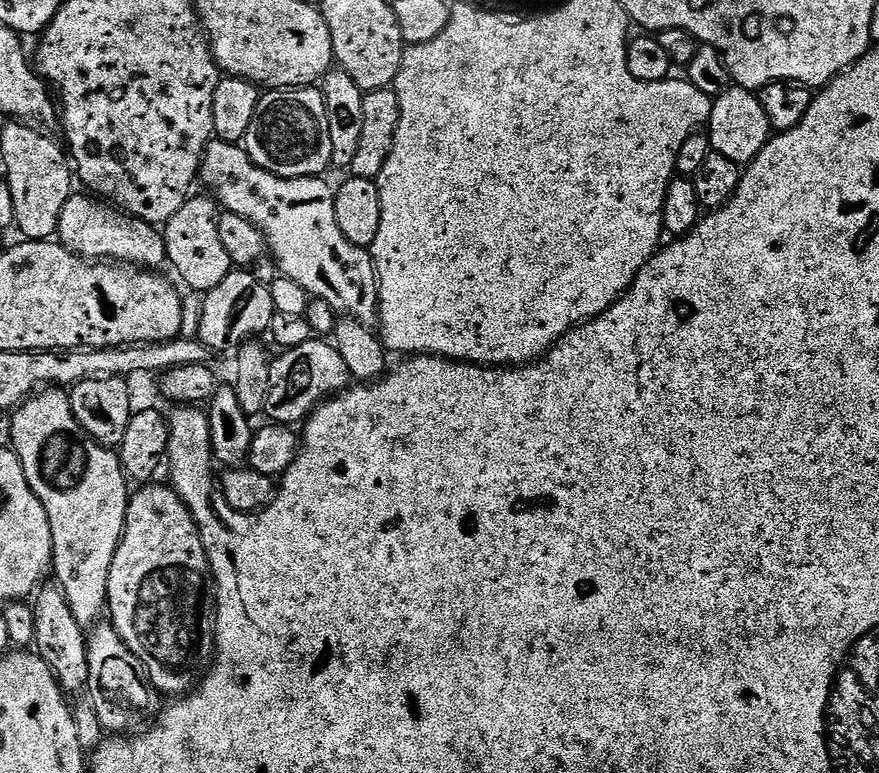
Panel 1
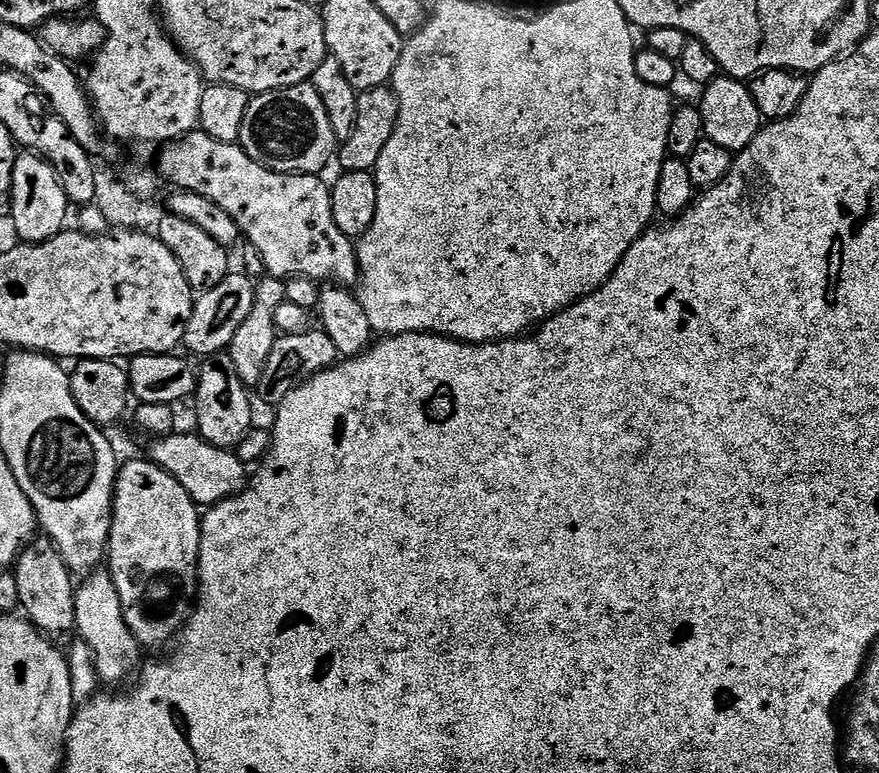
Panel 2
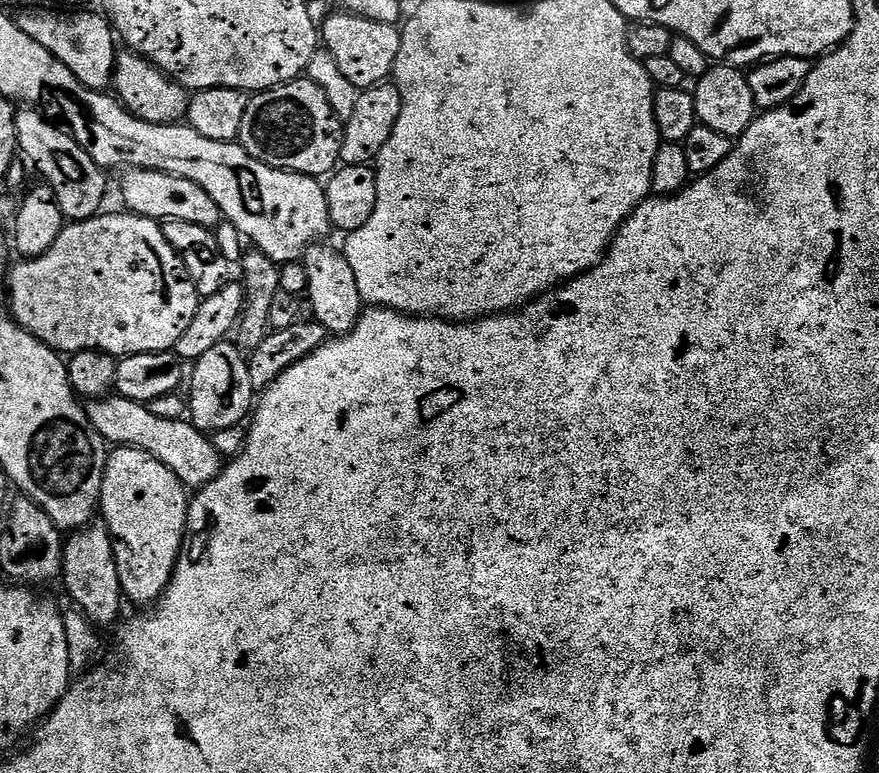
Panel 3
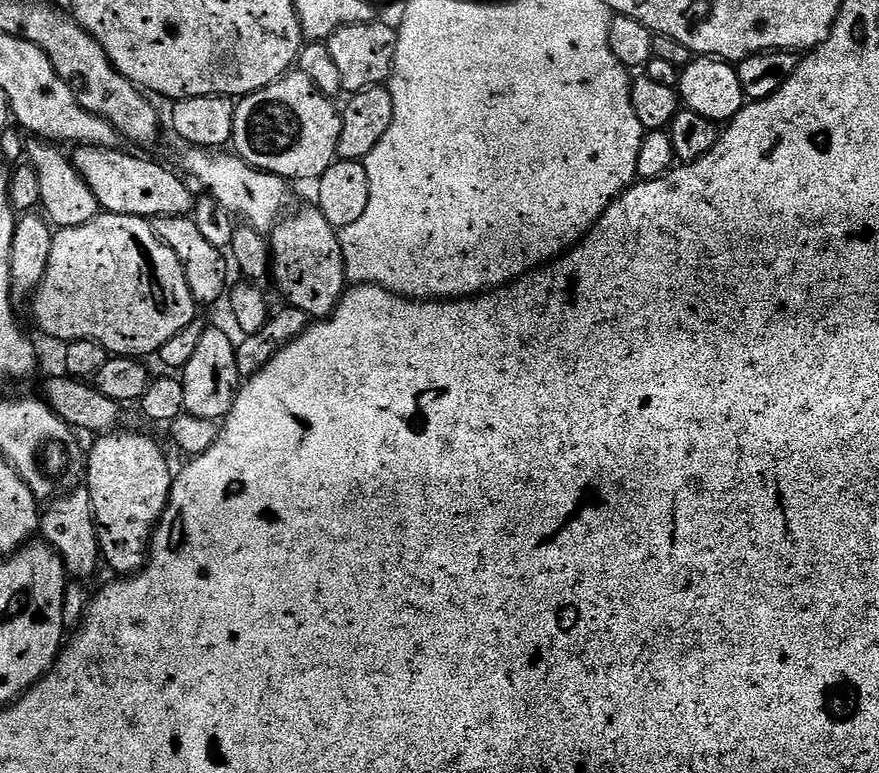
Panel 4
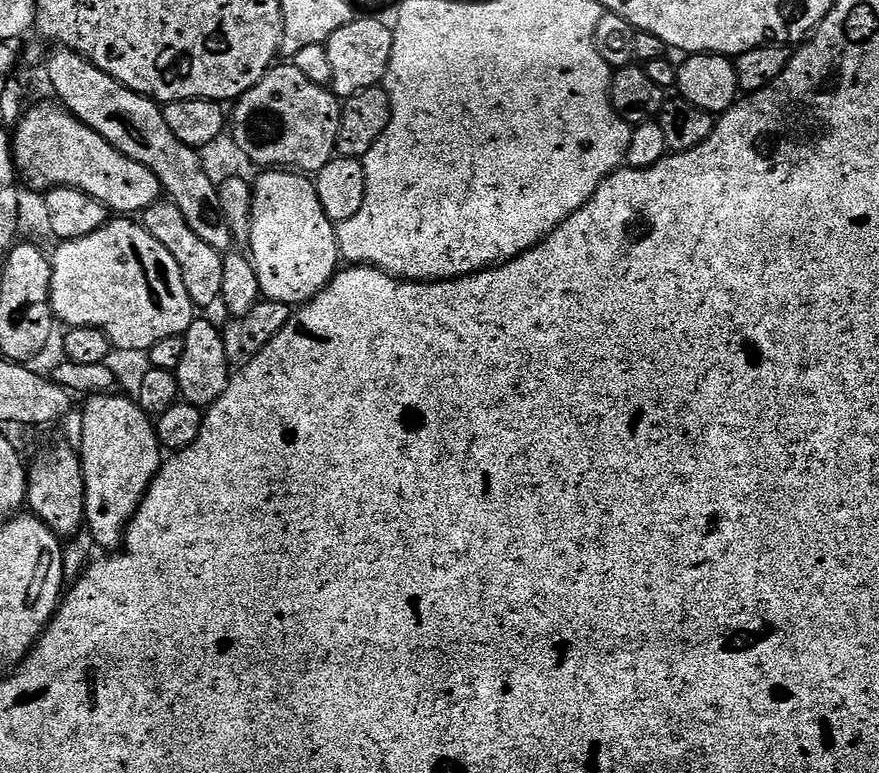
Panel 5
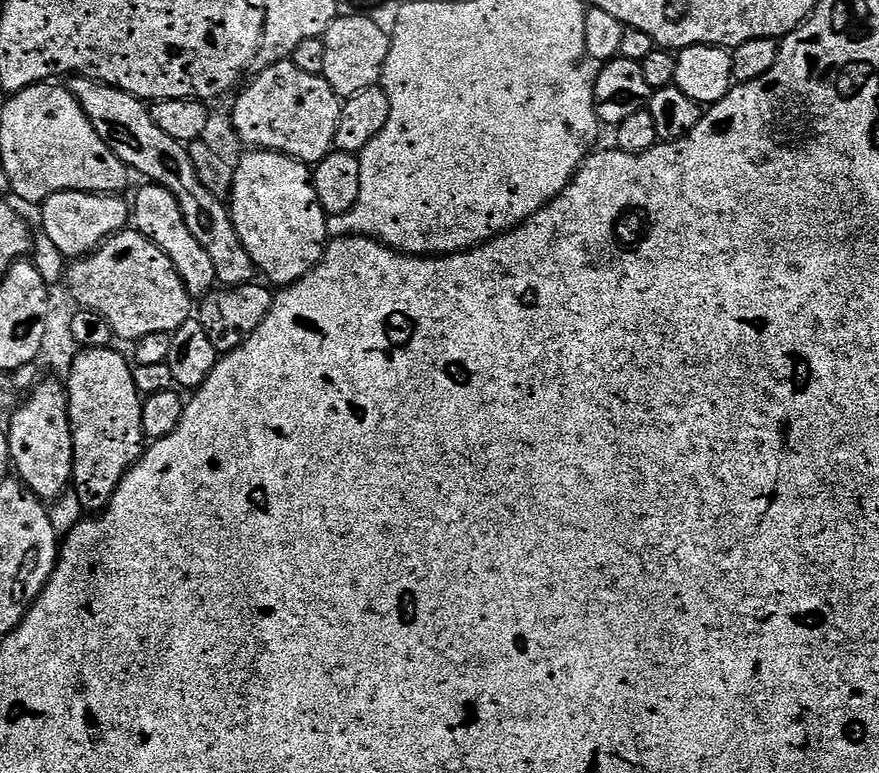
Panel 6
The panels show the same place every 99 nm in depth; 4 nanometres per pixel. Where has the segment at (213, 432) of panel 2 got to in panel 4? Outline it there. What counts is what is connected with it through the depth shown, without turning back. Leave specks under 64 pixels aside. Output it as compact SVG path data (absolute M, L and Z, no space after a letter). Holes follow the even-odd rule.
M205 327L201 331L200 341L190 357L190 362L186 362L182 370L182 383L186 394L184 410L187 415L217 422L223 421L234 406L236 394L242 383L234 340L220 328Z

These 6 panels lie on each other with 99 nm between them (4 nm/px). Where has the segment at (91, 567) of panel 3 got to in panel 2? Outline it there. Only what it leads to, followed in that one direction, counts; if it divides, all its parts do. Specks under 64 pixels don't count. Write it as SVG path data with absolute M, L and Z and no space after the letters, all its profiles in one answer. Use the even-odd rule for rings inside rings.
M97 570L79 581L74 612L75 631L80 632L79 639L90 646L94 654L96 673L100 676L101 685L120 684L127 676L135 677L142 664L142 645L134 638L130 626L126 626L126 618L122 614L122 598L118 598L111 572Z

